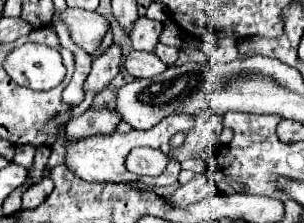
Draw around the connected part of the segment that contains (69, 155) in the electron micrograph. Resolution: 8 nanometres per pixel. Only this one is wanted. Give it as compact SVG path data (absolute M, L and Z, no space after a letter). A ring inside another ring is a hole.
M169 115L165 119L161 119L155 127L147 129L147 131L129 131L129 133L111 133L111 135L95 135L95 137L83 137L79 141L69 141L65 139L65 167L75 173L77 177L81 177L83 181L93 181L93 183L135 183L135 181L143 181L145 185L173 185L177 183L177 175L181 171L179 163L169 159L167 169L159 175L159 177L139 177L135 173L129 173L125 169L125 157L133 147L145 145L145 147L155 147L159 151L163 151L165 155L171 155L171 145L169 139L173 133L177 131L189 131L191 125L191 117L189 115Z

